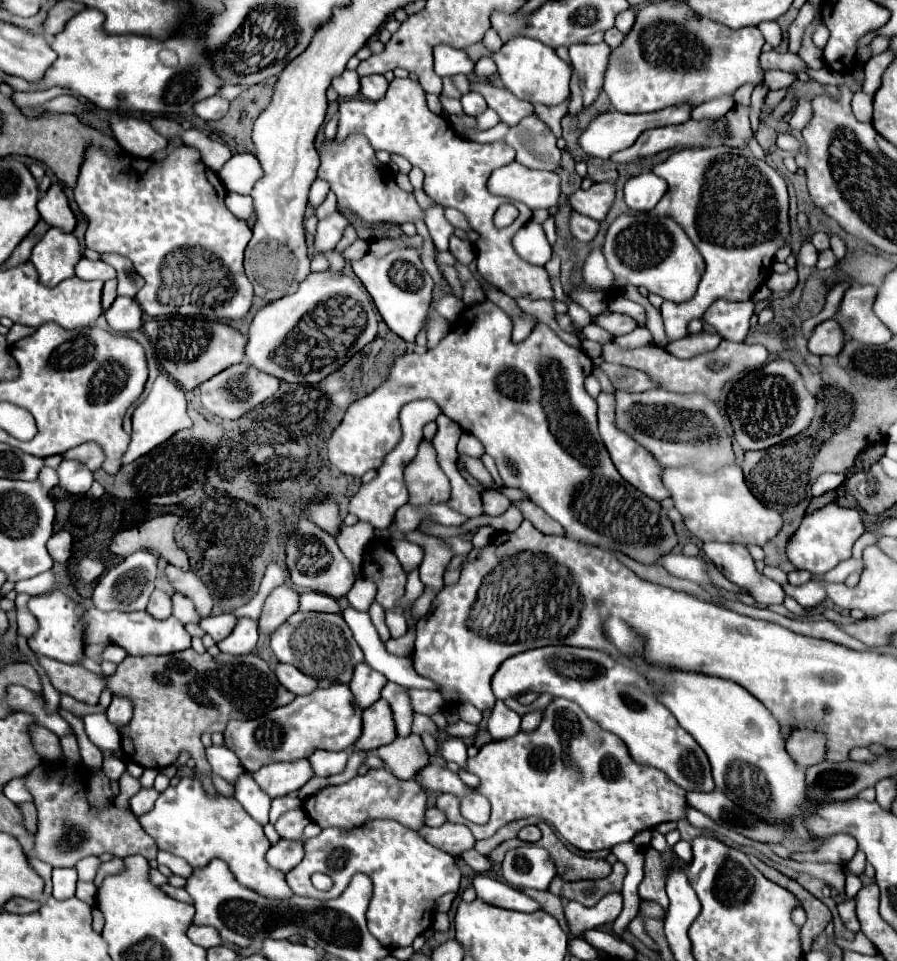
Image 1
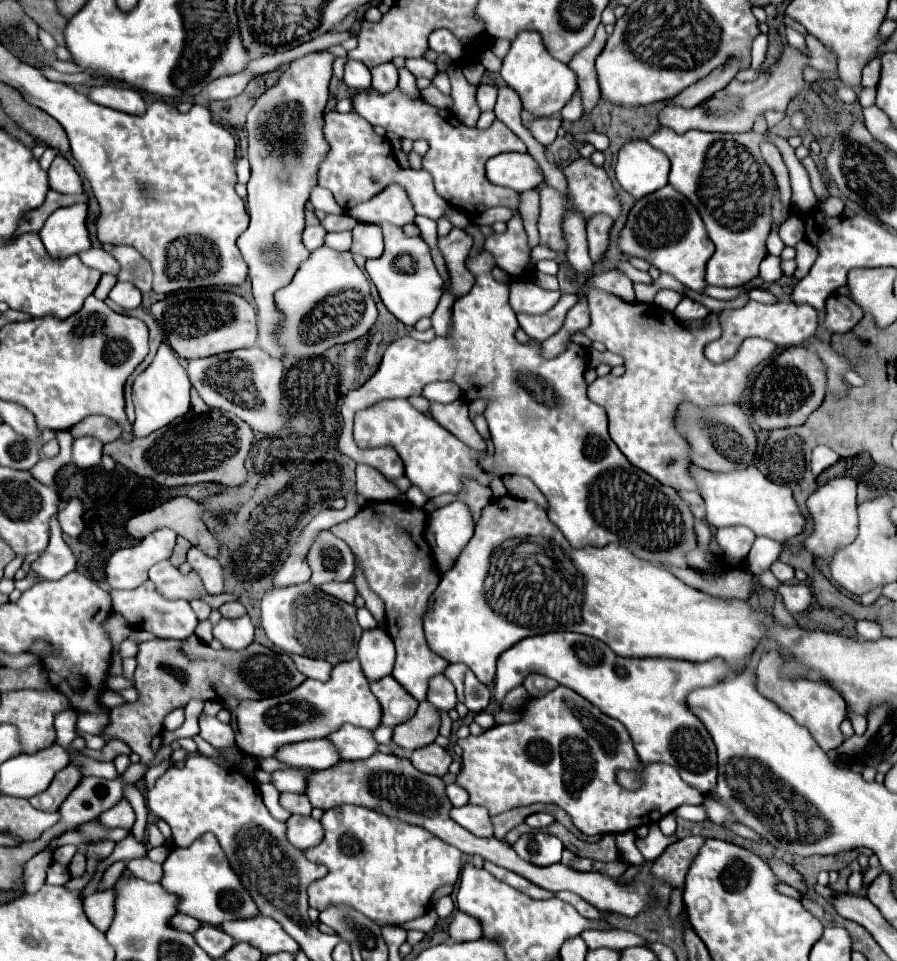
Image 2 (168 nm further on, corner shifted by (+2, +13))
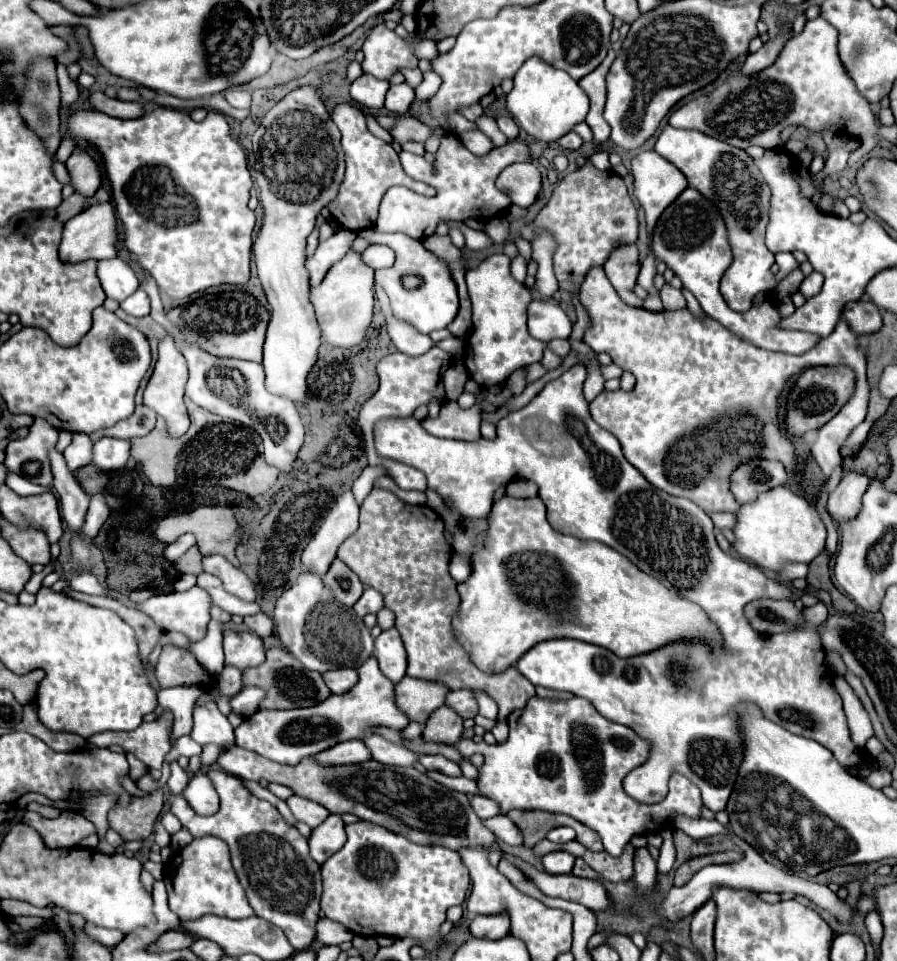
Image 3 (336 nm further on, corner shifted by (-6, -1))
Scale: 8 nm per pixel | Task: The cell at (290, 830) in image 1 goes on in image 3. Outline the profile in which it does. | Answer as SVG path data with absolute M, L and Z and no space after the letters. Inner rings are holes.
M291 796L287 800L287 806L291 808L293 816L301 822L305 822L309 828L315 828L319 826L327 816L329 816L329 810L323 808L321 804L317 802L311 802L307 798L299 798L299 796Z

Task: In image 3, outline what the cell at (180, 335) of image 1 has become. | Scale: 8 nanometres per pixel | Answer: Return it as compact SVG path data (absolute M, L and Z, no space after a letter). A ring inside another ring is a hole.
M245 292L201 294L195 300L173 308L167 318L179 328L181 338L187 344L197 344L211 356L261 362L269 312L253 296L245 296Z

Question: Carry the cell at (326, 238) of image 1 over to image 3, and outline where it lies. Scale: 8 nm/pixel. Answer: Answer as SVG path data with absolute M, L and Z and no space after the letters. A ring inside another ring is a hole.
M339 230L329 240L319 242L315 254L307 260L307 268L311 274L311 286L319 284L325 278L327 268L331 268L337 260L341 260L349 252L349 246L353 240L355 240L355 232Z

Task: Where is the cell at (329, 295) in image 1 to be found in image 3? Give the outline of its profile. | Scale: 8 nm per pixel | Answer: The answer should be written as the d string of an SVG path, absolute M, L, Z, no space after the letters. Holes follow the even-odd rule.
M347 252L331 270L325 274L319 286L313 286L309 292L311 304L315 308L315 316L319 328L323 332L323 342L333 348L357 348L367 334L367 328L373 322L373 270L361 262L361 256L355 252Z

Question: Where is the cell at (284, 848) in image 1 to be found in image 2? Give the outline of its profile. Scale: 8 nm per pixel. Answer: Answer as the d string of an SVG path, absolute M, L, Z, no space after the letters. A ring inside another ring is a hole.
M291 816L287 820L287 838L301 850L317 846L323 840L321 820L311 816Z

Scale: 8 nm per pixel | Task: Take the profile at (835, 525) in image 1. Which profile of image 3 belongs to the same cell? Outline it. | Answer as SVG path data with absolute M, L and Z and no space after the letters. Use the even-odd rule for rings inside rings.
M851 472L841 478L839 486L831 492L827 502L827 512L837 524L857 518L861 510L861 498L867 492L867 484L869 484L869 478L865 474Z

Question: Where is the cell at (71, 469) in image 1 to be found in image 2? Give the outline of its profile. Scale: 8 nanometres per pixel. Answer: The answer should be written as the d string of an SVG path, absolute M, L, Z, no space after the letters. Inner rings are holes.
M81 436L73 444L73 464L77 468L91 468L101 462L103 456L103 442L95 436Z

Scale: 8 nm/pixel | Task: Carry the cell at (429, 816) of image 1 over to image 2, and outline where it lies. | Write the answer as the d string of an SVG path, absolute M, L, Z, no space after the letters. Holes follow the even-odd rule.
M459 784L455 786L447 786L447 796L453 802L453 806L465 806L469 802L469 794L465 792L465 788L461 788Z

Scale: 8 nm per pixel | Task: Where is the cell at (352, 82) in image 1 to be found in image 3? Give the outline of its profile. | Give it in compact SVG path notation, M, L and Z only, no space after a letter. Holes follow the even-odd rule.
M363 74L351 84L351 98L365 108L381 108L385 102L387 88L387 80L377 80L371 78L371 74Z

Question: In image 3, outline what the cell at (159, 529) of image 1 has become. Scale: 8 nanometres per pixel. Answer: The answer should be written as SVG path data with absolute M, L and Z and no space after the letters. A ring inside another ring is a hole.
M199 506L191 512L183 512L183 514L173 514L173 516L167 516L163 518L155 532L153 532L153 538L157 542L163 542L163 544L169 544L169 542L175 542L181 534L193 534L197 538L197 546L201 550L203 556L211 556L211 554L221 554L225 556L233 566L239 566L237 558L235 558L235 546L239 544L239 538L241 538L241 530L235 522L235 516L233 516L233 510L229 506Z

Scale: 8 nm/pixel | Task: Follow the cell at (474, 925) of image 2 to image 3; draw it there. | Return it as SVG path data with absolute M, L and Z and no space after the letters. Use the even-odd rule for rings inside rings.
M475 916L471 920L471 936L475 938L487 938L487 940L499 940L505 938L509 932L509 916Z

